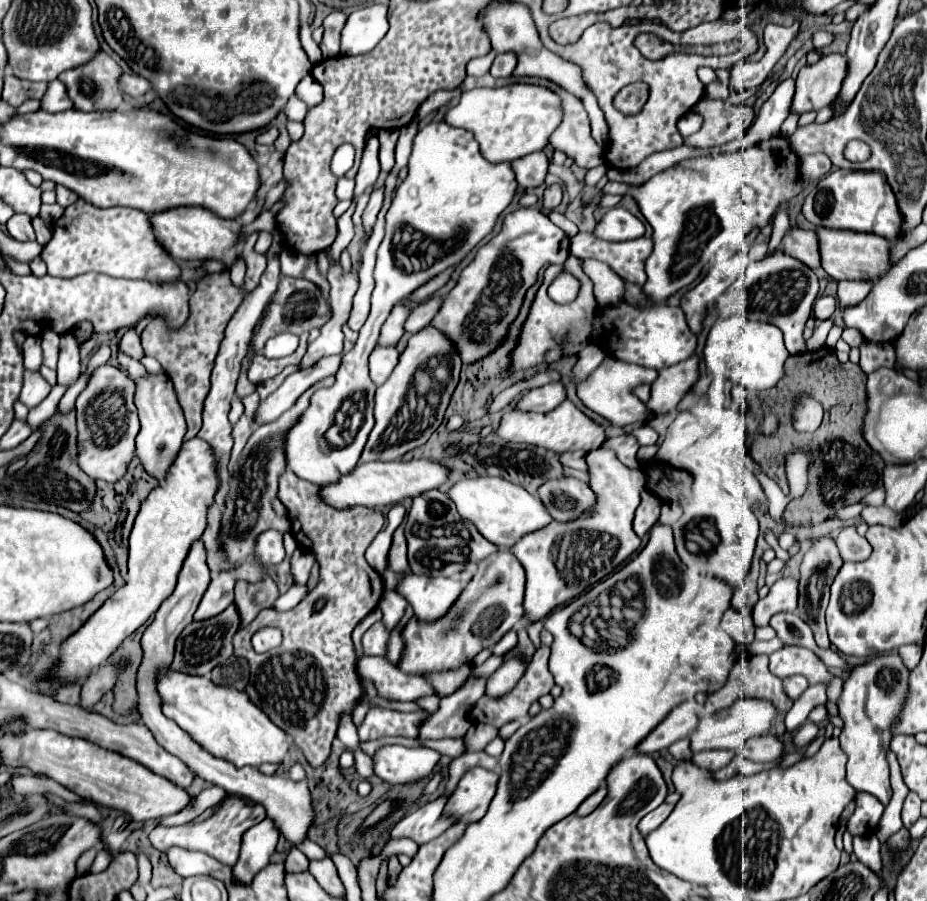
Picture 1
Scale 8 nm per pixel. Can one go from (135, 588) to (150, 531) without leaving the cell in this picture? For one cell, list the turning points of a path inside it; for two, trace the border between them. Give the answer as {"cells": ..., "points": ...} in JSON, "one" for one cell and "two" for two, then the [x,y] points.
{"cells":"one","points":[[139,588]]}

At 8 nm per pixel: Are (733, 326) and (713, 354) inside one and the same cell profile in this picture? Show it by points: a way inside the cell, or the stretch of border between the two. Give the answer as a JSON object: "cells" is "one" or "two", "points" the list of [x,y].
{"cells":"one","points":[[723,340]]}

